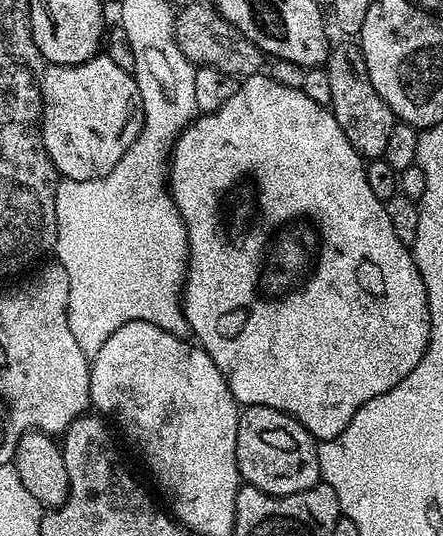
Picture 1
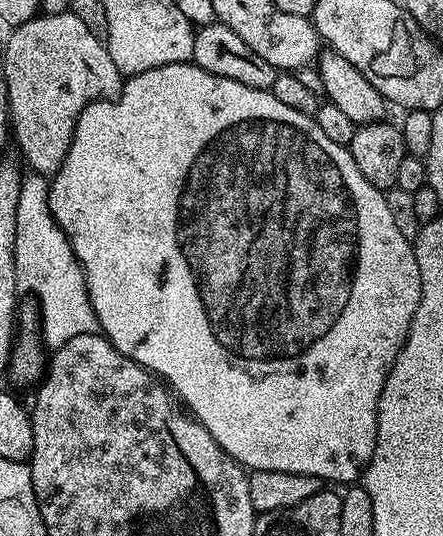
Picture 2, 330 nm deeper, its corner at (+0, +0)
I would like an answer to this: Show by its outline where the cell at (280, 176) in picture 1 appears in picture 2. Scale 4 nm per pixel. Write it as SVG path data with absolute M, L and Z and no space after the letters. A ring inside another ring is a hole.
M171 64L170 66L158 66L154 70L146 70L137 76L127 77L123 81L118 98L110 100L95 100L82 114L76 123L74 138L70 142L70 150L62 162L62 166L51 177L48 190L48 201L54 218L59 222L61 230L68 236L72 249L80 267L84 270L84 280L88 283L88 297L92 303L92 309L96 315L96 323L99 331L107 336L109 342L122 354L126 354L135 364L142 364L149 372L155 374L161 381L168 380L167 387L185 405L189 404L191 415L200 421L200 424L218 442L227 456L234 459L245 469L261 472L262 470L282 470L294 474L306 474L316 476L322 482L333 480L336 486L348 486L359 481L363 477L370 458L374 454L376 445L376 431L378 430L378 418L376 407L382 394L382 386L386 382L392 363L398 358L402 346L408 337L408 331L412 325L414 314L420 305L422 298L422 278L418 274L418 262L416 261L416 249L413 241L402 238L398 226L394 226L394 217L390 215L388 197L381 189L370 186L366 178L362 178L362 170L354 162L351 151L345 145L326 138L322 130L318 130L315 119L306 114L298 114L298 110L290 110L274 98L271 90L263 88L251 88L242 86L242 82L222 80L219 76L202 70L197 64Z

